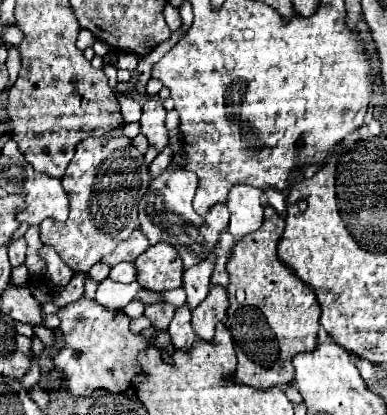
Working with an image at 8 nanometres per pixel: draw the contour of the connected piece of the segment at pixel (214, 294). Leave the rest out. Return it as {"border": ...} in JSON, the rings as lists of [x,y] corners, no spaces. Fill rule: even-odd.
{"border":[[[212,284],[206,300],[200,302],[192,310],[192,328],[194,328],[196,336],[210,342],[212,336],[214,336],[214,326],[216,326],[216,322],[220,322],[224,318],[226,308],[228,308],[226,288],[218,286],[218,284]]]}

